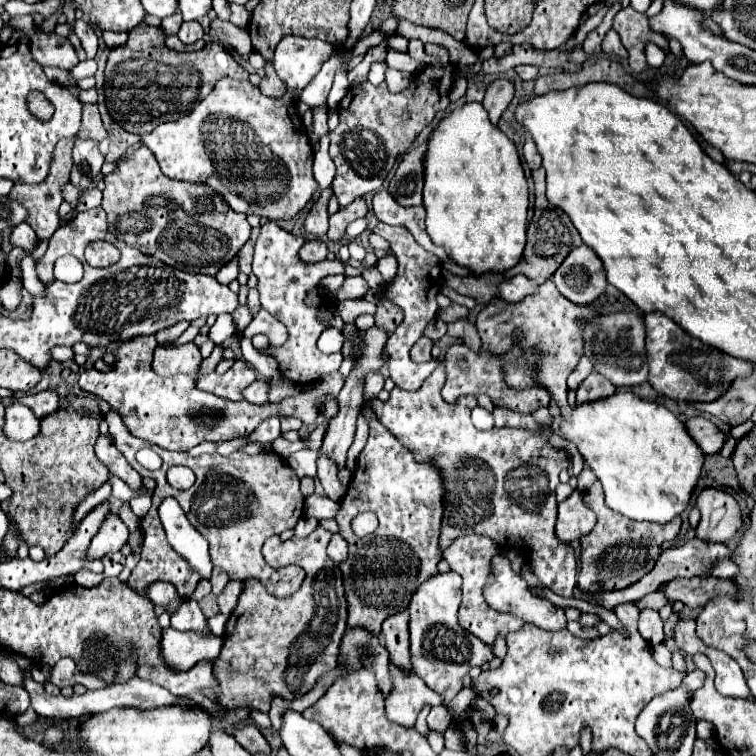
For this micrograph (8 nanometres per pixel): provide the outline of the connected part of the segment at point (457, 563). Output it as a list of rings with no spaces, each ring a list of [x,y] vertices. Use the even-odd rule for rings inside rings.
[[[462,535],[458,537],[446,551],[444,551],[444,559],[448,561],[450,569],[456,571],[462,577],[462,605],[460,605],[460,625],[470,631],[472,635],[476,635],[478,639],[482,639],[484,643],[492,645],[496,641],[498,635],[506,637],[508,633],[514,633],[516,629],[522,629],[524,621],[508,615],[508,613],[498,613],[494,609],[490,609],[482,597],[482,583],[486,583],[486,577],[490,573],[490,559],[494,555],[498,555],[500,549],[498,545],[484,535]]]

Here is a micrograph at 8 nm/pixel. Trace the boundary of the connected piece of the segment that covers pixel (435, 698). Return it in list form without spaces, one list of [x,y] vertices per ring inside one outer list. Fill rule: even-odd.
[[[390,663],[390,679],[394,689],[386,695],[386,717],[390,721],[412,727],[424,705],[440,705],[442,699],[416,673],[402,673],[394,663]]]

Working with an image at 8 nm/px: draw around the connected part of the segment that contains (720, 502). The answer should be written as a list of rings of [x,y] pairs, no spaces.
[[[706,487],[696,497],[696,507],[702,515],[696,537],[704,543],[726,543],[742,531],[742,511],[732,493]]]

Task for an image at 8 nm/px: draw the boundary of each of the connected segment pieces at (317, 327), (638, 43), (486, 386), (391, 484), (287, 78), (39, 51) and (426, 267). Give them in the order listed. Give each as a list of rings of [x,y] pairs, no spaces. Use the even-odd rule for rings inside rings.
[[[264,223],[254,247],[254,263],[252,263],[252,273],[258,277],[262,307],[268,313],[272,313],[280,323],[284,323],[288,329],[288,341],[278,351],[274,351],[274,357],[280,363],[280,373],[298,385],[316,383],[320,377],[338,371],[342,365],[342,353],[324,355],[316,347],[316,339],[320,337],[322,329],[326,329],[326,325],[322,325],[316,319],[318,307],[306,307],[304,297],[308,289],[316,287],[322,277],[344,273],[344,263],[338,259],[302,263],[302,259],[298,257],[298,249],[302,249],[304,243],[306,239],[280,229],[276,223]]]
[[[632,7],[620,9],[616,19],[614,19],[614,29],[618,31],[622,45],[628,51],[628,63],[632,71],[640,73],[646,67],[646,57],[644,57],[644,45],[648,41],[654,41],[662,49],[668,49],[668,39],[662,33],[654,33],[650,29],[650,21],[646,15],[634,11]]]
[[[452,345],[446,355],[444,355],[444,367],[446,367],[446,383],[442,387],[442,397],[452,403],[456,401],[458,397],[462,395],[488,395],[494,403],[494,407],[502,407],[502,409],[510,409],[514,413],[534,413],[536,409],[540,407],[548,407],[548,399],[550,399],[550,393],[544,391],[542,387],[532,387],[532,389],[526,389],[526,391],[516,391],[516,389],[510,389],[506,383],[504,383],[504,373],[502,373],[502,359],[496,359],[492,355],[488,355],[486,351],[480,351],[480,353],[472,353],[466,345]]]
[[[376,417],[368,425],[368,443],[356,459],[352,481],[334,519],[340,535],[350,545],[348,559],[340,565],[348,601],[348,627],[362,627],[382,635],[382,621],[404,611],[414,589],[438,573],[436,565],[442,559],[438,549],[442,483],[440,473],[428,463],[416,463],[412,453],[390,431],[378,425]],[[364,511],[376,513],[380,525],[372,535],[356,537],[350,523]]]
[[[288,35],[276,46],[273,59],[278,77],[286,83],[286,93],[282,97],[266,97],[260,89],[252,89],[250,81],[220,79],[210,95],[202,99],[190,115],[172,123],[158,125],[150,135],[142,137],[142,143],[154,153],[166,177],[186,183],[206,183],[216,193],[220,193],[226,203],[238,213],[256,213],[264,219],[288,221],[318,191],[318,181],[312,173],[314,149],[310,145],[306,127],[296,115],[296,95],[300,95],[302,89],[314,79],[314,73],[318,73],[318,69],[334,53],[334,49],[336,45],[330,45],[328,41]]]
[[[32,15],[12,17],[8,21],[8,25],[14,31],[24,33],[30,39],[32,57],[42,67],[72,69],[74,65],[78,65],[78,55],[76,55],[72,43],[66,37],[60,37],[56,33],[44,33],[42,27],[34,23]]]
[[[378,223],[372,233],[384,237],[390,243],[390,249],[396,253],[398,257],[398,273],[392,281],[388,281],[382,289],[382,299],[392,301],[394,305],[398,305],[404,311],[404,321],[400,323],[400,327],[396,329],[396,333],[386,341],[384,347],[384,357],[386,357],[386,367],[388,367],[388,375],[390,379],[402,387],[402,389],[418,389],[424,379],[434,371],[437,367],[437,360],[425,363],[414,363],[410,359],[410,349],[412,345],[424,335],[426,325],[430,325],[432,319],[436,319],[438,313],[438,303],[436,303],[436,295],[438,295],[438,283],[440,283],[440,261],[426,253],[422,247],[416,245],[414,237],[410,235],[408,229],[402,227],[392,227],[392,225],[382,225]],[[408,261],[412,261],[412,265],[408,267]]]

